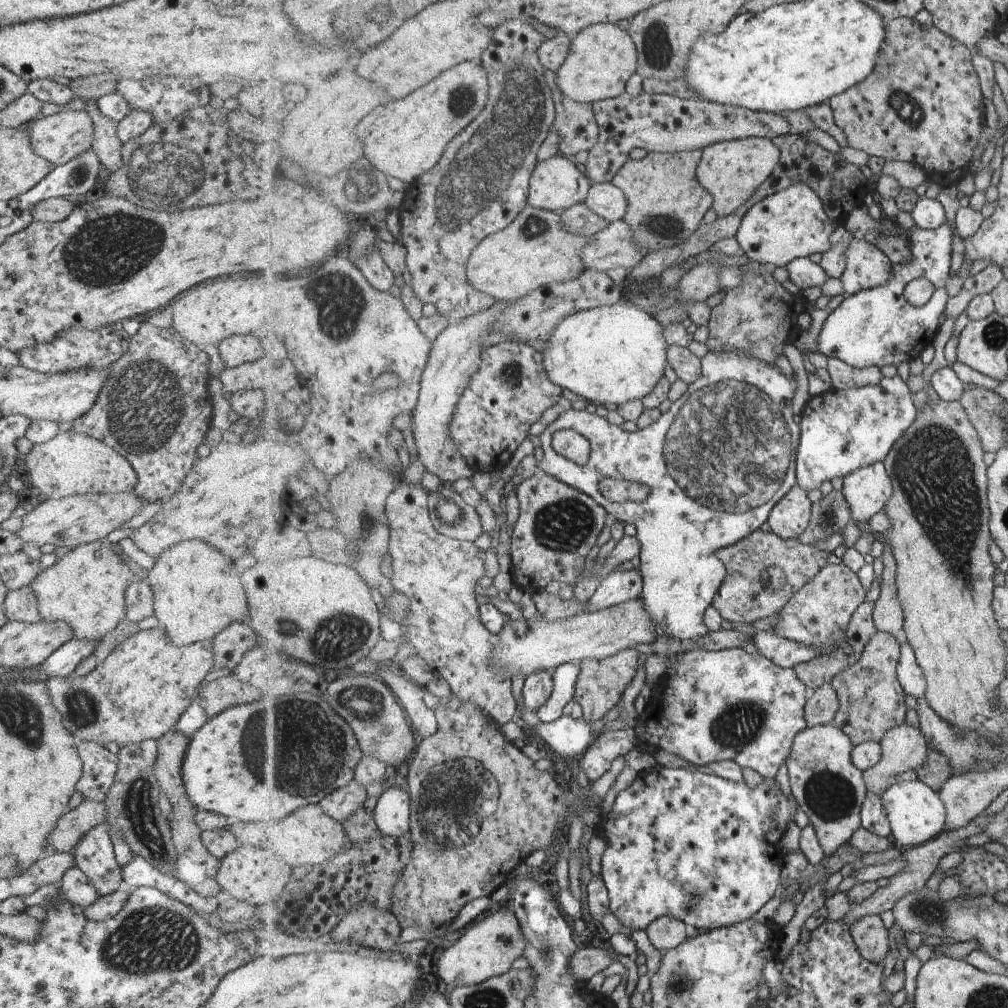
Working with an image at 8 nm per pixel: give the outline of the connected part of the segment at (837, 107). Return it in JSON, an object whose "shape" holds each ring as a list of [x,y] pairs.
{"shape":[[[914,17],[886,21],[886,28],[887,41],[872,74],[829,101],[837,126],[844,132],[851,147],[869,156],[881,157],[887,162],[916,162],[928,174],[942,174],[946,186],[957,183],[971,172],[971,162],[982,135],[983,88],[972,61],[972,51],[934,24],[919,24]]]}

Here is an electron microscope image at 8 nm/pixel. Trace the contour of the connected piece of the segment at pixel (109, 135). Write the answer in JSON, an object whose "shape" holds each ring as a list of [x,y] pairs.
{"shape":[[[86,100],[85,112],[89,115],[93,127],[93,142],[91,150],[96,154],[97,160],[111,173],[121,165],[121,142],[116,137],[117,122],[107,119],[99,112],[96,100]]]}

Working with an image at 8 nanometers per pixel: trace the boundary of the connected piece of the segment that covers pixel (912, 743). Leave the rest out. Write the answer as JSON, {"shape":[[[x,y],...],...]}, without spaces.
{"shape":[[[904,724],[888,730],[878,743],[881,758],[877,765],[864,772],[864,779],[868,790],[881,797],[896,783],[899,774],[927,764],[928,740],[921,728]]]}

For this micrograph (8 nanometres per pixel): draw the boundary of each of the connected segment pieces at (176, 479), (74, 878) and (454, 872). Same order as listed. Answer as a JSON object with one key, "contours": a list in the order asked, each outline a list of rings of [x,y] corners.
{"contours":[[[[146,320],[129,339],[126,351],[112,362],[106,372],[106,381],[87,412],[72,420],[71,430],[100,440],[118,452],[133,467],[136,483],[133,492],[145,504],[165,501],[179,490],[182,480],[195,459],[195,448],[204,442],[212,413],[207,380],[211,375],[205,352],[184,339],[172,326],[161,329]]],[[[70,866],[62,876],[58,887],[72,903],[84,909],[89,906],[99,895],[92,882],[77,868]]],[[[451,692],[450,697],[439,698],[439,704],[436,706],[436,709],[434,709],[435,716],[438,720],[438,731],[433,736],[419,741],[410,759],[409,773],[407,776],[409,776],[408,786],[412,795],[409,833],[413,844],[411,862],[407,868],[405,868],[394,887],[392,887],[393,892],[389,892],[393,901],[391,912],[397,918],[401,929],[416,926],[425,933],[426,931],[435,931],[436,929],[449,925],[456,919],[465,905],[468,905],[478,898],[490,897],[499,886],[506,884],[509,880],[509,876],[515,872],[515,868],[523,863],[524,860],[527,860],[533,850],[549,848],[551,842],[555,842],[555,834],[559,834],[559,832],[565,832],[567,834],[567,823],[573,820],[573,815],[567,817],[567,812],[571,814],[571,812],[578,811],[576,807],[574,807],[573,810],[567,808],[565,794],[563,794],[561,786],[557,784],[557,780],[555,780],[549,772],[539,770],[539,768],[535,766],[535,761],[531,760],[523,750],[517,748],[513,741],[507,740],[505,734],[501,732],[500,724],[483,707],[480,707],[471,700],[457,701],[457,696],[453,692]]]]}

